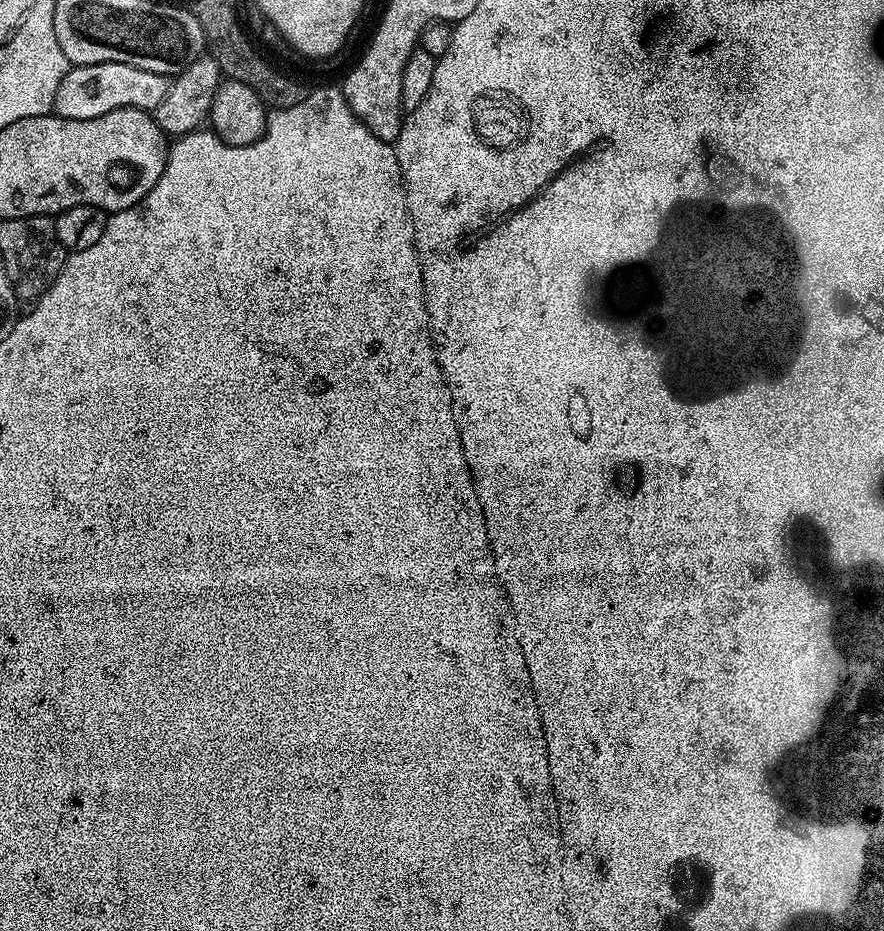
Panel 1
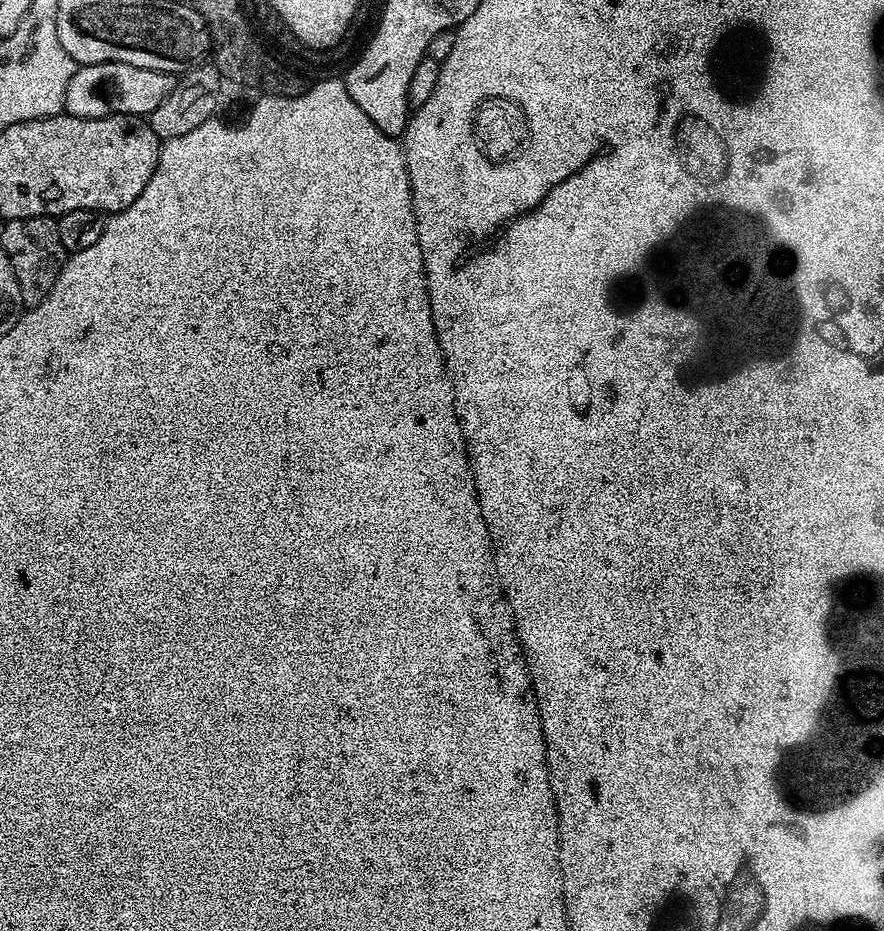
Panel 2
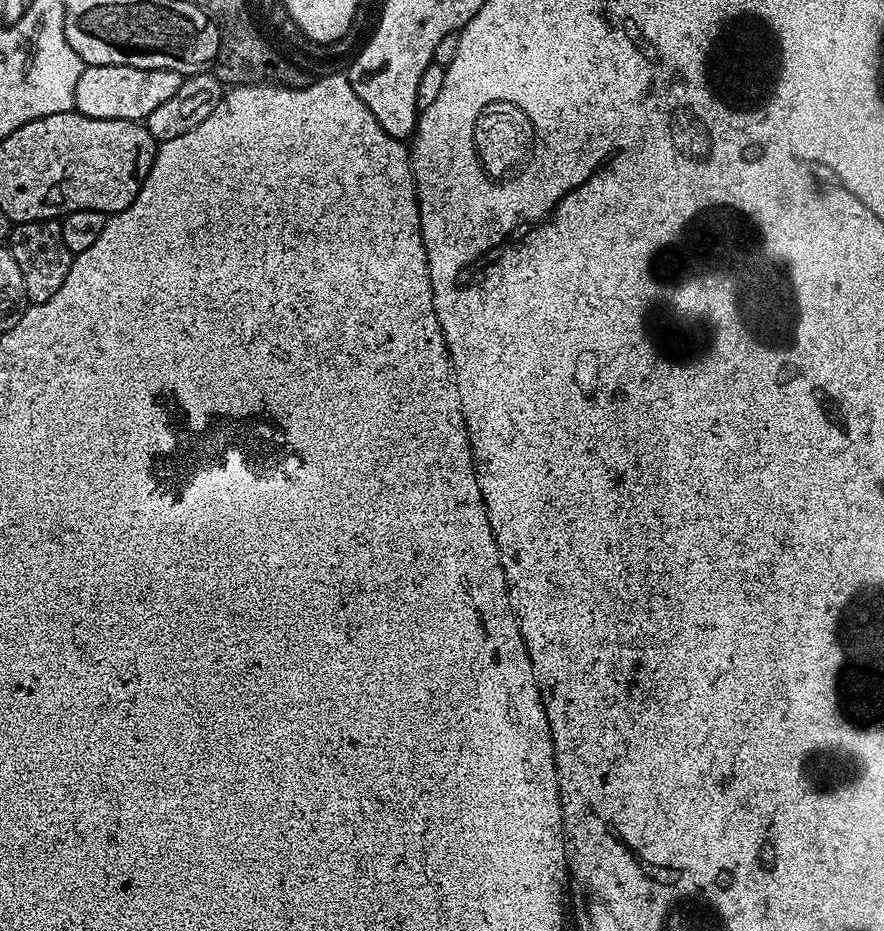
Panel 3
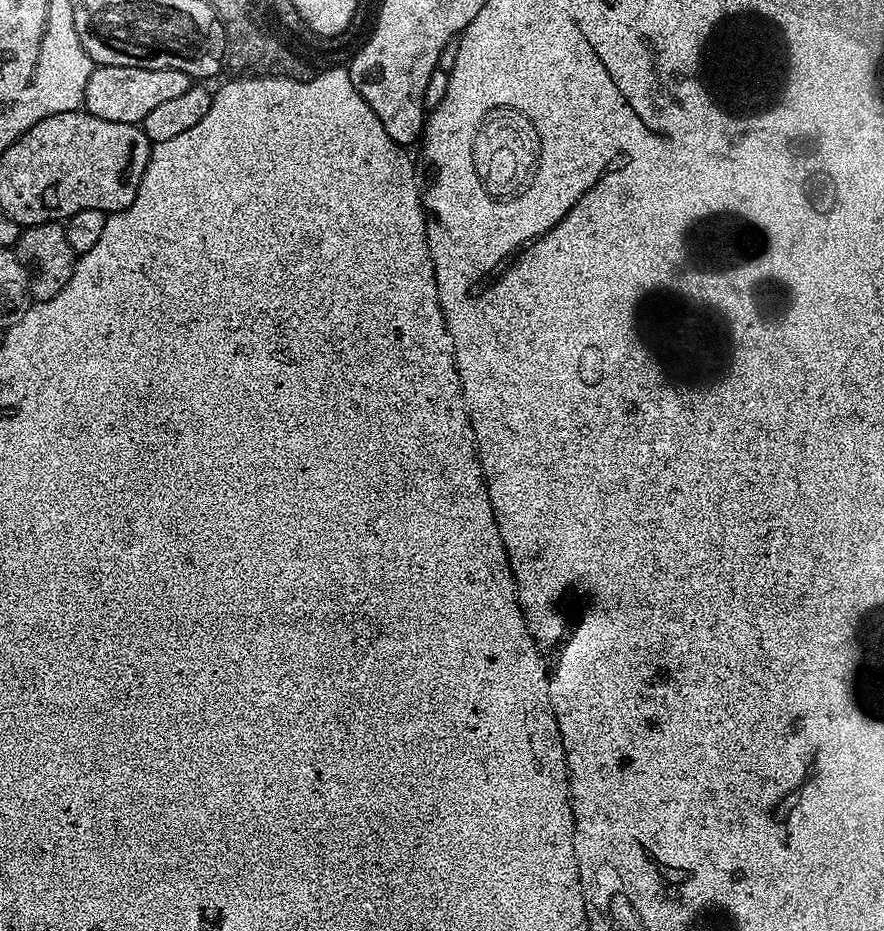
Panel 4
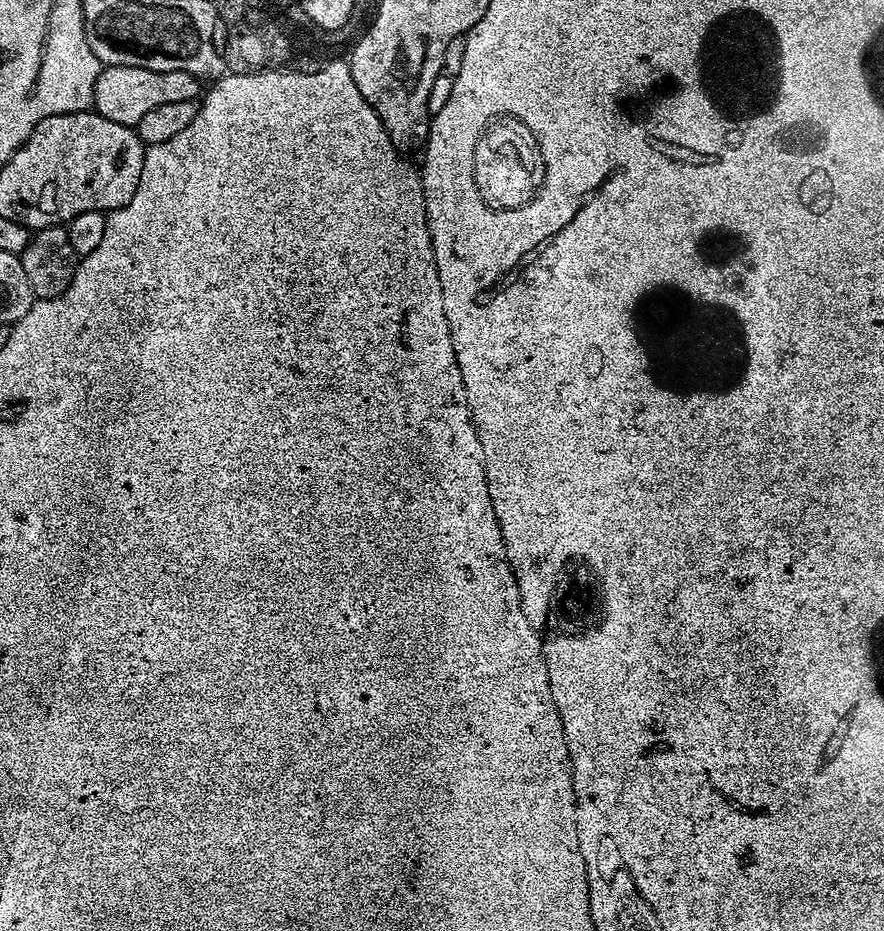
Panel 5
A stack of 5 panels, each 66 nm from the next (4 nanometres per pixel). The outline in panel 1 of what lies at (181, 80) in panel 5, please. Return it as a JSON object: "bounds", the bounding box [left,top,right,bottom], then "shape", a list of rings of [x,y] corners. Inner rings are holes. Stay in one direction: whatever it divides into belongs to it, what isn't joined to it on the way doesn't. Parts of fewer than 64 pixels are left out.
{"bounds":[54,62,169,120],"shape":[[[122,62],[78,64],[63,73],[54,112],[59,118],[86,120],[123,108],[155,110],[166,98],[169,83],[169,77],[154,74],[154,70],[138,70],[138,66],[126,66]]]}

